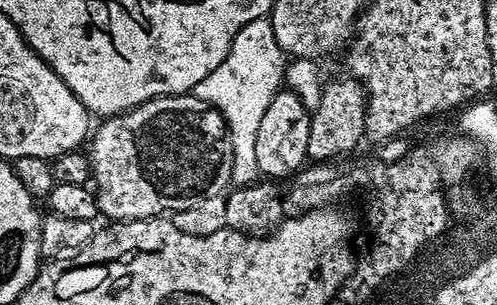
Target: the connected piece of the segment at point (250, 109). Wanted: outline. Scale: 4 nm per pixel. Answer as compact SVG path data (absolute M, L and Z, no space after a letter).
M261 16L239 30L224 62L220 62L220 66L216 66L216 70L212 70L212 74L208 74L208 78L204 78L204 82L200 82L193 90L193 95L205 104L211 104L226 119L226 129L230 131L234 151L231 185L249 185L259 179L256 133L260 131L260 121L268 110L268 102L272 102L272 98L283 87L287 63L288 57L276 42L269 19Z

